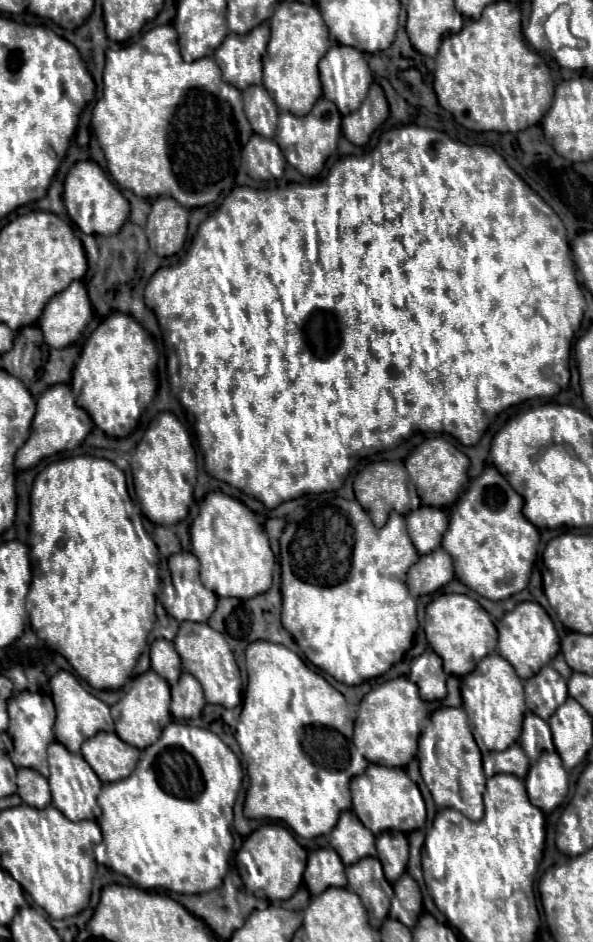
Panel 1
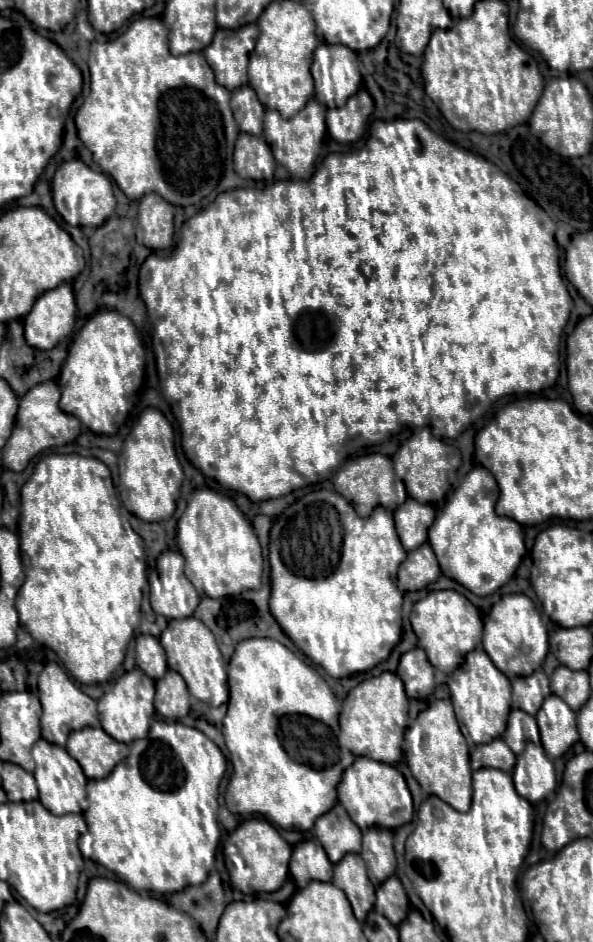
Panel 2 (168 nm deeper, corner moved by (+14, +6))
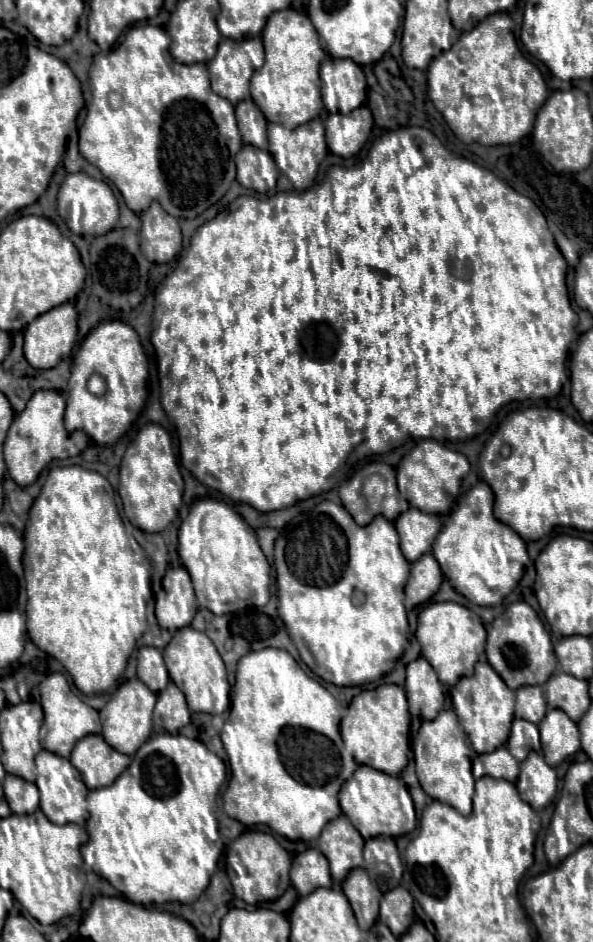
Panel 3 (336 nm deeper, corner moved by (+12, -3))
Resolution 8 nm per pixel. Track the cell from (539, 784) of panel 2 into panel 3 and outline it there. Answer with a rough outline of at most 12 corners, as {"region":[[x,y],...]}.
{"region":[[541,752],[520,763],[516,787],[532,809],[557,796],[558,777]]}

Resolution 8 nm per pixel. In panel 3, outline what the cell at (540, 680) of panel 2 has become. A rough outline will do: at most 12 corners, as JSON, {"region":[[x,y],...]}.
{"region":[[542,687],[516,691],[516,717],[540,723],[546,715]]}

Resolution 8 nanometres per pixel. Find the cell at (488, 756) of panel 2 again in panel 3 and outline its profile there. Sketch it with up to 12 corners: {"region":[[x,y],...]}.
{"region":[[506,747],[478,755],[476,779],[516,781],[520,767]]}

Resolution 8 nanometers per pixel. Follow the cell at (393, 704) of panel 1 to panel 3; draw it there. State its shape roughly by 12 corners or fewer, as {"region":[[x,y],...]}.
{"region":[[400,685],[356,695],[342,717],[360,765],[400,775],[410,713]]}

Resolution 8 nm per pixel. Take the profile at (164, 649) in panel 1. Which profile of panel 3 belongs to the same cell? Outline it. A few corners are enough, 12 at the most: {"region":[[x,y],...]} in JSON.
{"region":[[156,647],[138,649],[138,679],[154,693],[170,677]]}

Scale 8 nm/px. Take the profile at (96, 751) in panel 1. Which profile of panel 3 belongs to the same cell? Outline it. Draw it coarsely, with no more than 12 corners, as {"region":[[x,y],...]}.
{"region":[[102,735],[76,743],[70,763],[86,787],[114,783],[130,757]]}

